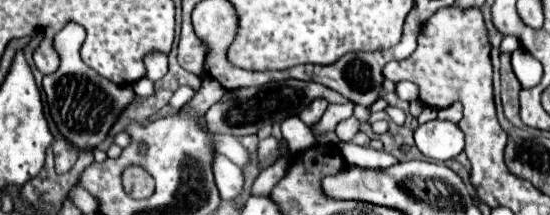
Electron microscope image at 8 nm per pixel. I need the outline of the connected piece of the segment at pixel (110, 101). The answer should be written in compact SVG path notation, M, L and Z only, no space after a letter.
M69 23L57 33L55 49L61 55L61 65L53 75L43 77L43 89L47 93L51 119L67 143L79 151L93 151L105 141L121 111L127 109L137 95L131 85L115 85L113 81L93 73L93 69L81 61L79 49L83 39L85 29L81 29L77 23Z

